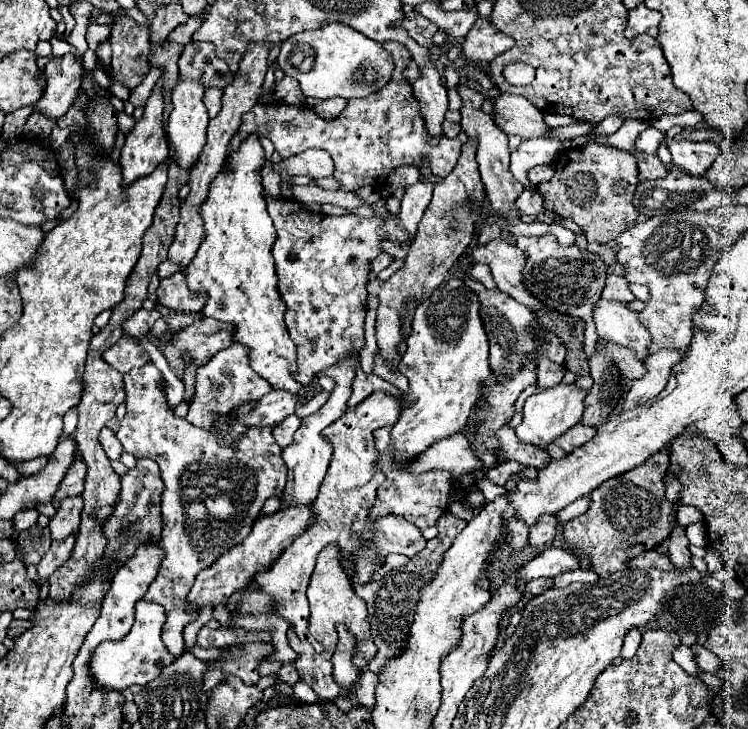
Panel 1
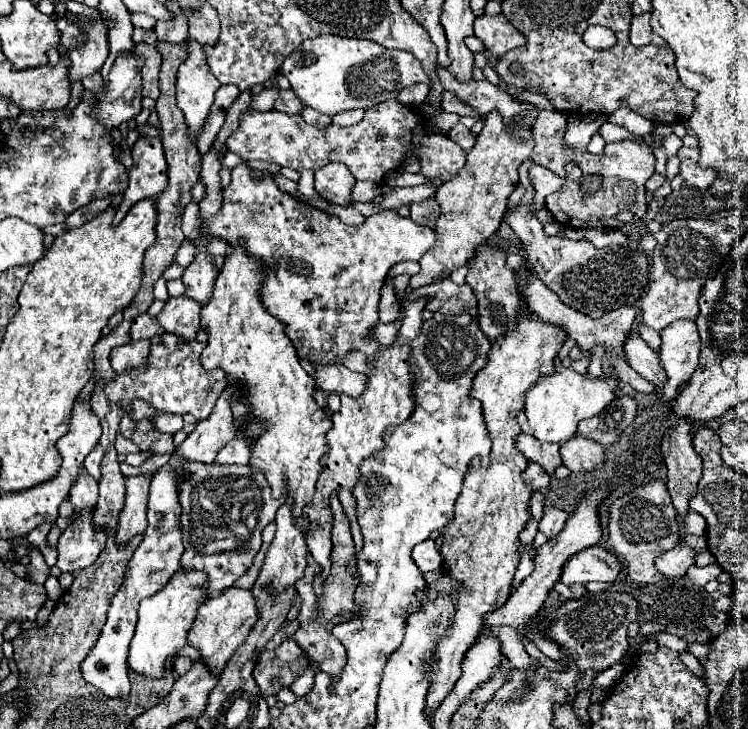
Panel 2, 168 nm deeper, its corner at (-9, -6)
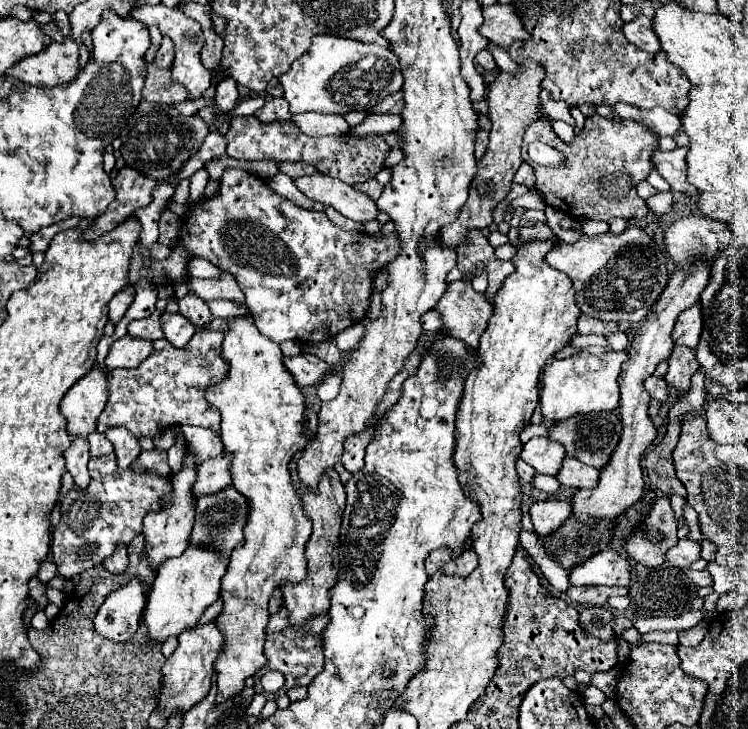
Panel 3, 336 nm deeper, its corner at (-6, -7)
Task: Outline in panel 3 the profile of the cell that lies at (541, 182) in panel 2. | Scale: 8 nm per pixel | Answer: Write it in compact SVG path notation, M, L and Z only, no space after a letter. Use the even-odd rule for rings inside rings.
M522 164L514 176L514 182L520 182L520 184L526 184L528 188L534 188L536 186L536 180L534 180L534 168L530 164Z

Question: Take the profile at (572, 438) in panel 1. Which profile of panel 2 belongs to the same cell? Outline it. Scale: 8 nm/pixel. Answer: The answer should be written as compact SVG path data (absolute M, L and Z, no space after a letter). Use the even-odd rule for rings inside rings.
M573 437L561 445L563 465L573 473L593 473L605 463L605 449L591 439Z

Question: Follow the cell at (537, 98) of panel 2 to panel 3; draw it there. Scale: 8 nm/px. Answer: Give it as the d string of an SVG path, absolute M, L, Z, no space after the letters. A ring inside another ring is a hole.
M550 120L550 124L552 124L554 132L556 132L562 140L572 142L572 138L574 138L574 126L570 126L570 124L562 122L562 120Z

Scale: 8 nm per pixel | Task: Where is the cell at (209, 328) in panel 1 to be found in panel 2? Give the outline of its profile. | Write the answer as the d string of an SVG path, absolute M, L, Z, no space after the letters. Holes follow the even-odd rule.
M169 333L153 337L151 353L147 357L147 369L145 371L129 369L119 373L115 379L105 383L105 395L111 403L121 405L127 413L131 413L133 399L143 399L157 411L173 413L173 415L191 413L197 421L205 421L211 415L215 401L223 393L227 385L227 377L221 375L219 371L207 373L199 361L201 351L203 351L203 343L197 341L185 343Z

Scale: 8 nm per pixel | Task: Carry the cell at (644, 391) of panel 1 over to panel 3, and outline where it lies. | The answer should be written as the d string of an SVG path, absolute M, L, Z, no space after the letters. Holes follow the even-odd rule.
M694 304L692 308L684 310L678 320L676 326L672 330L672 342L678 346L688 346L690 350L696 348L698 338L702 332L702 314L700 314L700 304Z

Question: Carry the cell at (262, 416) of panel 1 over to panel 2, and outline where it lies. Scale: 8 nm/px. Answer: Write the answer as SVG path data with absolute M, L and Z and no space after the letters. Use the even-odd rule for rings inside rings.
M249 425L243 435L239 435L237 439L233 439L231 443L227 443L223 447L221 453L217 453L215 457L215 463L217 465L247 465L249 459L251 459L251 453L249 453L249 443L263 431L263 425Z

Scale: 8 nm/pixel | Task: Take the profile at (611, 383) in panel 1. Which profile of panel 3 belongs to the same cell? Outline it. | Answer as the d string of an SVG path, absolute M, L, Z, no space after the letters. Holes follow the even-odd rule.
M618 410L612 412L594 412L594 414L586 414L584 418L570 418L566 422L554 424L550 428L550 438L560 442L566 448L568 456L578 458L580 462L594 466L594 468L604 468L604 464L610 460L610 454L614 452L618 438L620 438L620 416Z

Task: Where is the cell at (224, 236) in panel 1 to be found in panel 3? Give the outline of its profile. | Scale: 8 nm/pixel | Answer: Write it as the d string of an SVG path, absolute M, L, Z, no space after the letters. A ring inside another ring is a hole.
M244 314L228 318L222 358L228 364L226 378L206 388L204 394L222 414L220 438L224 450L234 454L230 466L232 484L248 498L252 510L244 528L246 542L232 550L220 588L224 610L216 620L226 632L226 646L214 664L218 672L218 702L240 692L244 680L266 664L264 628L270 620L268 600L284 582L304 580L304 546L312 534L312 522L302 510L288 470L290 460L306 450L312 436L306 434L304 396L282 362L280 344L262 336L254 326L252 314Z

